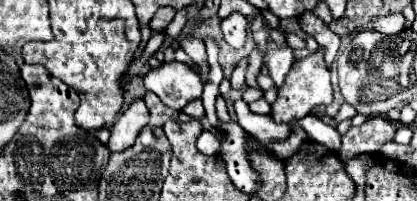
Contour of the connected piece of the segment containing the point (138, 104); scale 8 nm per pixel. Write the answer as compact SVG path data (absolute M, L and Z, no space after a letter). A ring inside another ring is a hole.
M136 97L130 107L120 115L116 125L110 129L110 141L108 147L110 151L120 151L128 149L138 137L138 133L148 125L148 109L144 99Z

